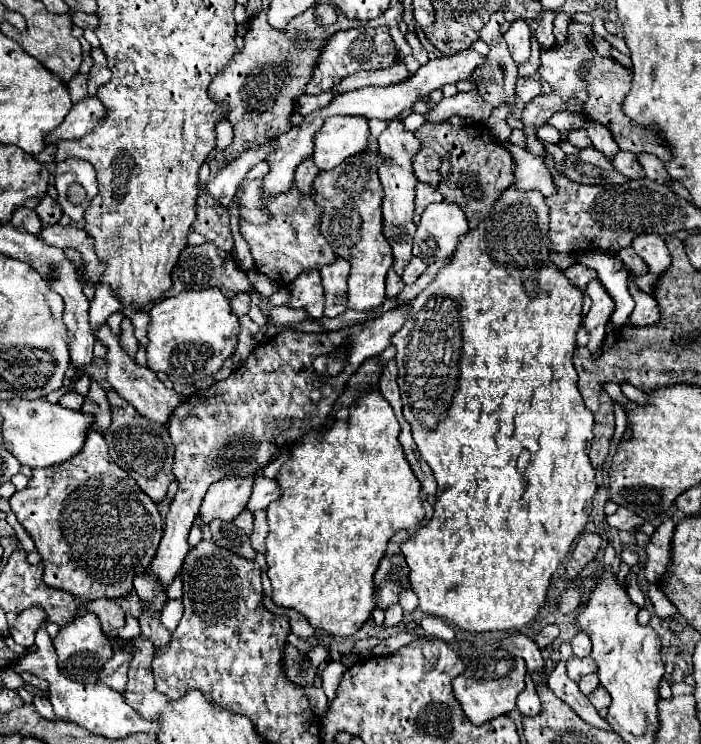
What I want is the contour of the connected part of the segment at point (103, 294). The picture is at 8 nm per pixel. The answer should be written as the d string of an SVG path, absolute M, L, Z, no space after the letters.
M100 286L96 288L96 298L90 304L90 326L92 326L92 334L96 338L98 328L108 320L110 314L120 310L120 302L116 300L116 296L110 292L108 286Z

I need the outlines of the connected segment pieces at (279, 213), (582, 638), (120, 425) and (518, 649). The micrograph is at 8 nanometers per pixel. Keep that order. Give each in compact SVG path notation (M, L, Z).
M244 180L240 184L242 196L240 196L240 234L250 246L250 252L254 256L256 270L272 278L274 282L292 282L296 276L304 270L320 270L324 264L334 262L334 250L326 242L326 238L320 232L320 218L322 218L322 208L316 206L314 194L300 194L294 184L290 186L290 192L282 192L282 196L268 196L262 192L262 180Z
M578 632L574 638L572 638L572 650L578 658L584 658L584 656L590 656L590 650L592 650L592 644L590 644L590 638L584 634L584 632Z
M108 390L106 396L108 396L110 408L112 408L112 424L108 426L108 430L104 434L104 438L108 442L110 458L138 482L138 486L144 494L148 494L156 504L162 502L168 492L168 484L174 480L174 472L172 472L174 446L170 442L168 428L142 418L134 410L134 406L126 404L126 400L116 396L114 390Z
M512 634L510 638L506 638L502 642L502 648L506 648L508 652L520 656L526 660L528 664L528 674L542 674L544 670L544 656L542 650L538 648L538 644L522 634Z

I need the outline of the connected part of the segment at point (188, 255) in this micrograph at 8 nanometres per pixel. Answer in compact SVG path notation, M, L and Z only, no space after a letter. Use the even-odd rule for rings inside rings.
M206 242L202 246L188 246L180 258L178 264L172 270L172 288L164 294L166 296L176 296L184 290L198 290L198 288L208 288L208 286L218 286L226 298L234 298L238 292L248 292L252 288L246 272L240 268L240 264L236 262L236 256L232 252L224 252L220 248L216 248L214 244Z

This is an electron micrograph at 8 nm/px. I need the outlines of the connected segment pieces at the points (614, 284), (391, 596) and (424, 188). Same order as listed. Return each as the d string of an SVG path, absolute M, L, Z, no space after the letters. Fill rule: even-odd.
M586 252L586 254L576 256L576 260L584 266L596 270L600 284L614 300L616 310L610 316L610 324L614 324L614 326L626 324L634 310L634 300L628 292L628 274L630 272L624 268L622 260L618 260L616 254L604 254L604 252Z
M406 530L396 532L396 536L388 542L386 554L380 560L380 566L374 574L376 584L376 606L386 610L388 606L398 602L398 592L408 586L408 565L400 550L400 544L406 542L410 534Z
M418 182L418 186L416 186L416 214L414 214L414 222L418 224L420 214L424 212L424 208L426 208L428 204L432 204L432 202L442 202L442 200L444 200L442 194L440 194L434 186L424 184L424 182Z

